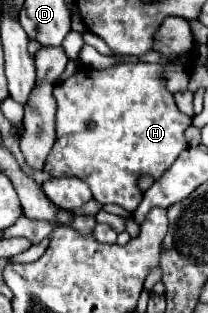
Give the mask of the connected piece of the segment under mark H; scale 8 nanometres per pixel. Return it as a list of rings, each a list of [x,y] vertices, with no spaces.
[[[119,63],[101,71],[79,67],[75,75],[59,83],[53,91],[57,99],[57,141],[47,157],[45,171],[51,177],[79,177],[91,187],[99,203],[117,203],[125,211],[135,211],[143,199],[139,177],[151,175],[157,181],[187,147],[183,133],[191,125],[191,117],[177,109],[161,71],[163,67],[153,63]]]

